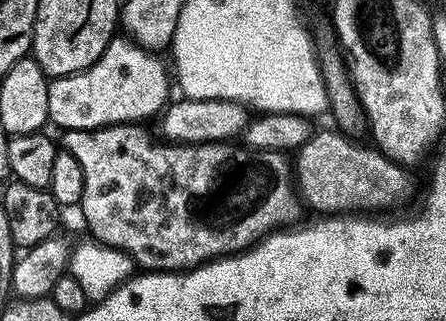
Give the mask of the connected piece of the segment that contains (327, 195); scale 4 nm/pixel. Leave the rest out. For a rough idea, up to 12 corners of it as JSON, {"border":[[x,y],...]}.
{"border":[[337,129],[297,149],[307,208],[362,213],[409,197],[409,170]]}

